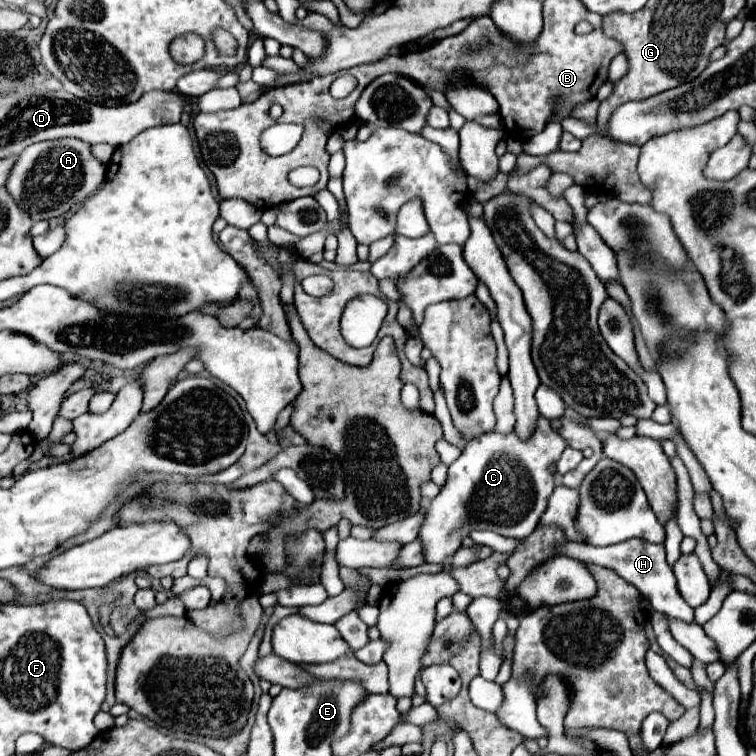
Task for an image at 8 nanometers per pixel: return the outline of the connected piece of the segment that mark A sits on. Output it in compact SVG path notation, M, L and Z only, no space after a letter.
M50 140L32 144L18 156L14 166L6 190L32 220L64 216L72 206L84 202L92 192L96 192L106 174L104 164L90 156L90 146L82 144L82 140Z

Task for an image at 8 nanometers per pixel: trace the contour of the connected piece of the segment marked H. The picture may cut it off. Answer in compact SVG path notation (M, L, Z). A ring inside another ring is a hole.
M628 540L628 542L622 542L622 544L600 547L568 541L566 544L560 545L558 551L560 554L578 559L584 563L594 563L598 566L604 566L604 568L612 568L626 582L636 586L640 590L640 594L650 602L650 606L656 612L662 612L664 616L670 616L670 618L676 618L676 620L688 622L688 624L694 622L694 610L682 600L682 596L678 596L674 572L666 564L662 544L650 544L650 542L644 542L644 540Z

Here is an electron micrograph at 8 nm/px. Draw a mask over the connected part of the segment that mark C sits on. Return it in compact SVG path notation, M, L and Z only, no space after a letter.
M538 416L534 434L528 440L518 438L516 432L510 434L488 432L486 436L470 440L462 450L460 458L448 468L448 480L442 492L432 500L432 504L426 510L426 520L418 536L426 552L426 562L444 562L446 558L450 558L458 550L460 542L474 530L474 520L476 520L476 530L492 530L500 536L514 540L528 538L538 526L540 516L546 510L548 496L554 490L554 478L550 466L554 466L560 460L564 448L566 442L550 428L550 422L544 416Z

